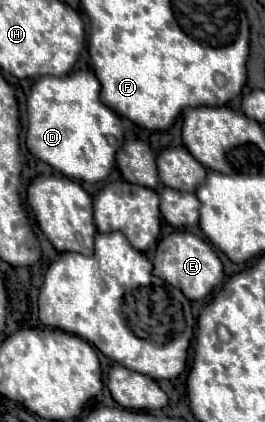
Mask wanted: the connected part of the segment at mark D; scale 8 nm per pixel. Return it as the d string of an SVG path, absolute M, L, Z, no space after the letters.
M74 71L66 77L40 77L28 95L26 147L40 161L62 175L98 183L114 167L114 155L124 141L120 117L100 101L100 83L92 71Z

